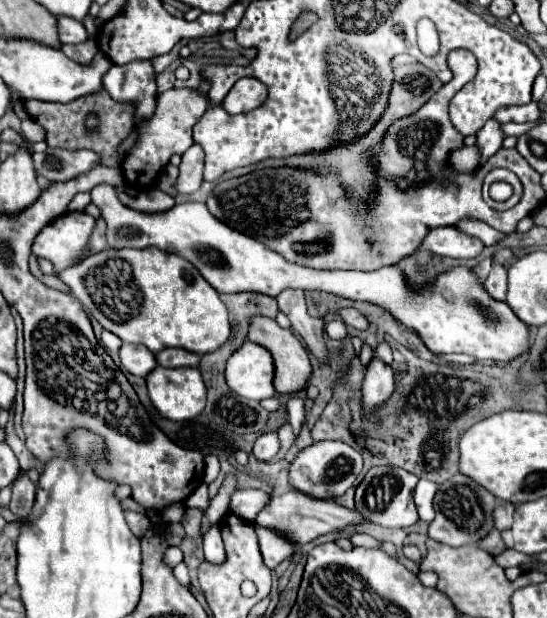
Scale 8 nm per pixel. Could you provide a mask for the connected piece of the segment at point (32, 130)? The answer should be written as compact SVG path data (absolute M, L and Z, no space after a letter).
M23 121L23 133L29 139L29 143L37 143L37 141L45 141L45 133L39 129L39 125L35 121Z

